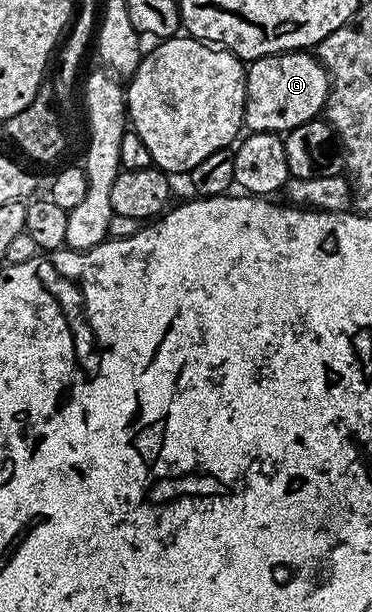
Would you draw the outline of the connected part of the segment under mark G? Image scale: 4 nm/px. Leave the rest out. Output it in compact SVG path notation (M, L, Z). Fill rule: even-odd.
M290 51L272 53L269 57L261 57L257 61L248 62L245 71L245 120L244 128L249 133L291 132L295 127L314 120L324 110L325 101L329 98L329 72L321 62L309 51Z

